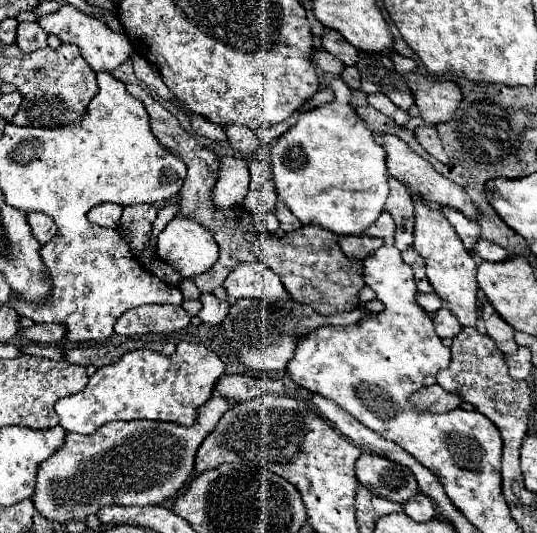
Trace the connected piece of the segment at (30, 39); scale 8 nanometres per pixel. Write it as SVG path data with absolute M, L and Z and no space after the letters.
M21 21L17 29L17 45L23 51L37 51L47 47L47 33L35 21Z

